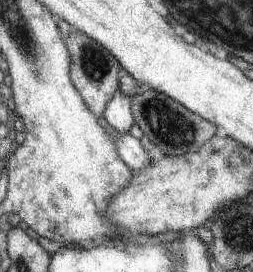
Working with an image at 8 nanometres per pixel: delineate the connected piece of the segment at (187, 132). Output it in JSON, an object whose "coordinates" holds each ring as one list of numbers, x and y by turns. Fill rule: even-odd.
{"coordinates":[[147,87,131,97,131,111,134,124,141,128,148,140,164,154,173,157,198,150,216,134,216,126,211,122,190,112,170,97]]}

